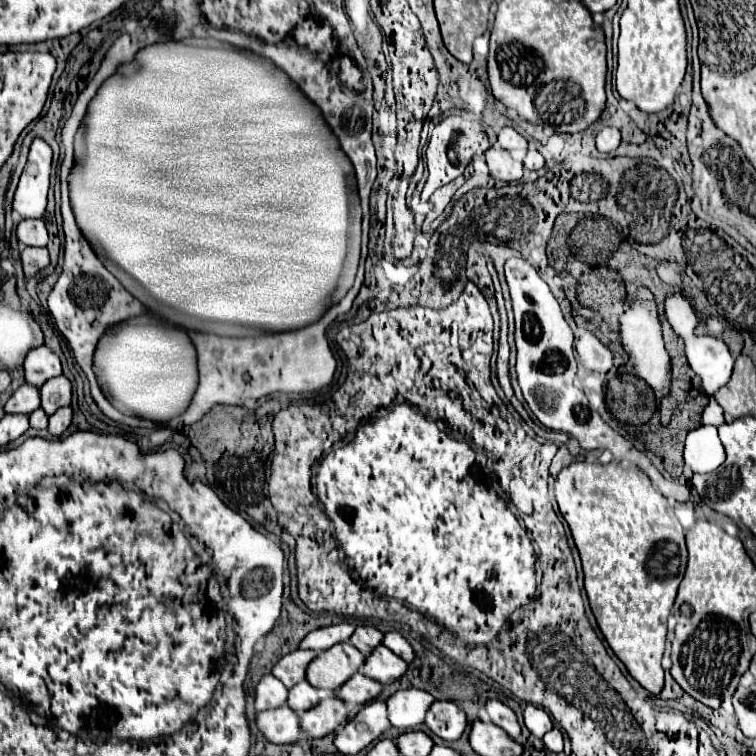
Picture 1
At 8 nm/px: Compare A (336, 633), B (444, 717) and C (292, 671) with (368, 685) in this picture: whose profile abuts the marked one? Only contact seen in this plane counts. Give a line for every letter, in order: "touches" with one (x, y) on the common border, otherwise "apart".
A: apart
B: apart
C: apart

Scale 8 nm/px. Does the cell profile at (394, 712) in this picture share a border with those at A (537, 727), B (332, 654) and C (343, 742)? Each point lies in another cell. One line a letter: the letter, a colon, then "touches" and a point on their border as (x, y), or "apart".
A: apart
B: apart
C: touches (386, 715)

